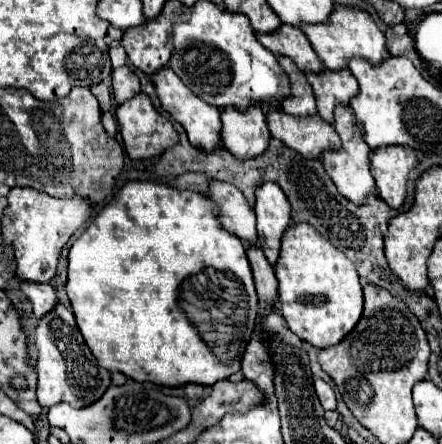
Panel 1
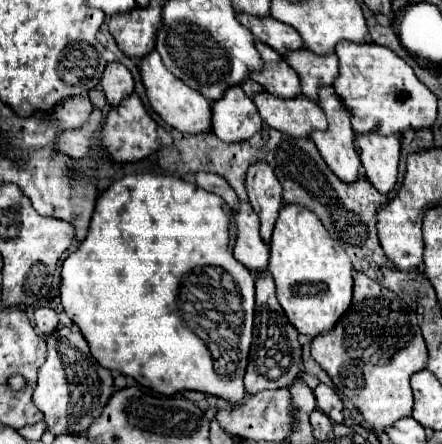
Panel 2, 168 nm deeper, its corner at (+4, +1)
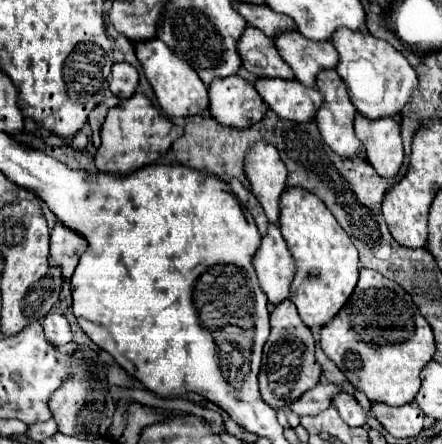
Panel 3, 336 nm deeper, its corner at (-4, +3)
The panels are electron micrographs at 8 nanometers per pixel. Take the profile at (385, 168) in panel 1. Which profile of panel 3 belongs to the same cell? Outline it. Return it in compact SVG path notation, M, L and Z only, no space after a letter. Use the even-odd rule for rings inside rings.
M356 114L354 130L364 144L364 150L368 154L366 158L374 166L374 170L384 178L396 176L404 158L400 124L394 118L370 120L362 114Z

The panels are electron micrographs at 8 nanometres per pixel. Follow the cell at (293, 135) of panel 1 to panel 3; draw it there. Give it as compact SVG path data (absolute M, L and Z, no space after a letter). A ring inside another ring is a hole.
M258 78L254 88L264 102L284 120L308 122L322 106L322 94L316 88L308 88L298 80L282 78Z

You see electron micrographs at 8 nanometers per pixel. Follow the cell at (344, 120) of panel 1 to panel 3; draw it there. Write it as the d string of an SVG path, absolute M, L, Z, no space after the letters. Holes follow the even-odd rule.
M322 70L318 76L316 76L316 88L322 92L324 96L324 102L320 106L320 110L316 112L316 122L318 122L318 130L324 138L324 142L340 156L358 156L362 152L362 142L356 138L354 134L354 114L356 114L356 108L354 104L350 102L350 96L348 96L348 90L346 90L346 84L344 80L338 76L336 70Z

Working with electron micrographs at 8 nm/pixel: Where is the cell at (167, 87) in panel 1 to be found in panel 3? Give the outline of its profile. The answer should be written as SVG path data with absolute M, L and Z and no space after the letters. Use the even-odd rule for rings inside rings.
M160 38L136 42L134 50L136 50L136 58L142 64L150 86L154 88L154 94L158 98L160 108L168 116L192 116L196 112L206 112L208 110L208 88L206 88L206 84Z

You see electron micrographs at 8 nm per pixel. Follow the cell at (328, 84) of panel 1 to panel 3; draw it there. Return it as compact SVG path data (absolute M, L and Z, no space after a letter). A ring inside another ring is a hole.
M288 30L274 36L274 44L284 62L292 68L294 78L306 86L316 84L316 74L320 70L336 68L338 64L338 52L328 40L312 42L300 32Z

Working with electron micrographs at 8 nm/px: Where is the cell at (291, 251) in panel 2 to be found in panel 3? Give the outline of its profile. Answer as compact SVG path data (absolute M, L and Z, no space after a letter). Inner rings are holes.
M290 186L280 196L280 230L296 260L290 300L308 328L324 326L344 306L356 286L358 250L324 202L300 186Z

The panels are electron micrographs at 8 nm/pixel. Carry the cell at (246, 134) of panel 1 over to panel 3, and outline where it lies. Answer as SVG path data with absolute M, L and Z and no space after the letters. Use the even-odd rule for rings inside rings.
M238 74L212 80L208 88L210 96L210 114L220 122L232 128L248 128L264 118L268 106L256 92Z

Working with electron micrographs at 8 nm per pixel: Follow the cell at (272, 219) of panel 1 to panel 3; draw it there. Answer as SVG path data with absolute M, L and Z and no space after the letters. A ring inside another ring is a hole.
M254 142L244 158L244 172L268 220L276 224L280 194L286 190L286 166L278 150L268 142Z

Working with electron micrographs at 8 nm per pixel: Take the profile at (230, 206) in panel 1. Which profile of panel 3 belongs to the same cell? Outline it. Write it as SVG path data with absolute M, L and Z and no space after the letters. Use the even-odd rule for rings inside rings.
M270 224L268 236L262 238L262 246L254 256L254 268L260 280L260 288L272 306L284 302L290 296L296 264L278 226Z

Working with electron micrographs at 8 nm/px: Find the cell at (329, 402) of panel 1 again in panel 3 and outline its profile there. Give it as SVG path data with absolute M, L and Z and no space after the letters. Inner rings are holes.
M340 392L340 396L336 396L336 400L334 400L332 404L338 408L342 420L348 422L350 426L364 426L364 424L366 424L368 416L366 416L366 412L360 408L360 404L356 402L356 398L354 398L352 394Z

